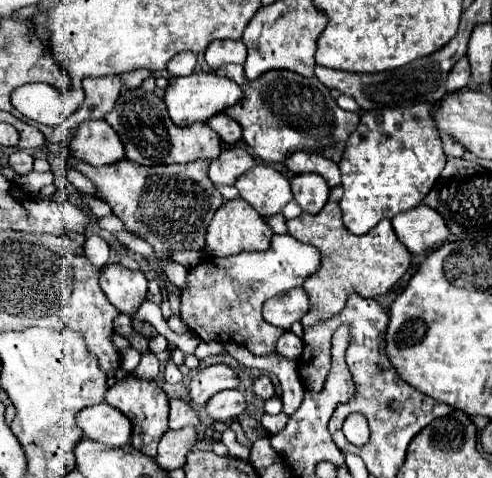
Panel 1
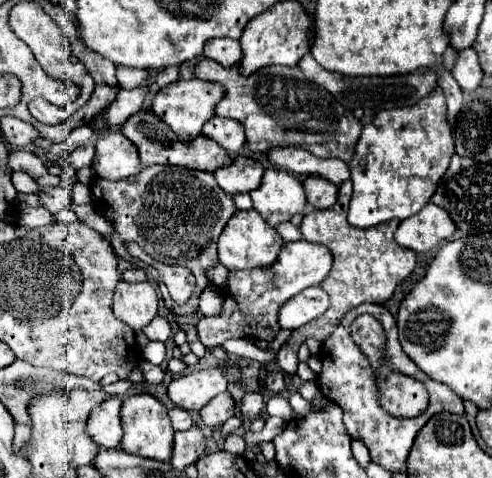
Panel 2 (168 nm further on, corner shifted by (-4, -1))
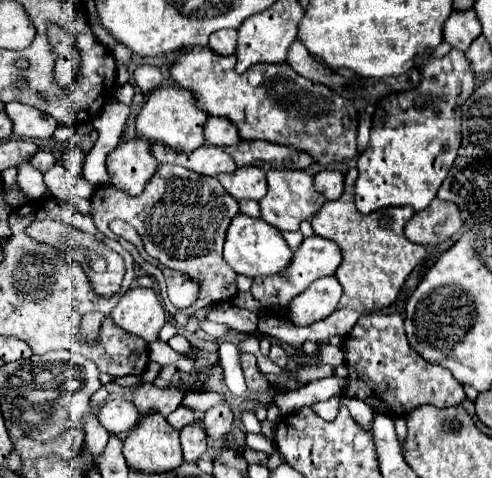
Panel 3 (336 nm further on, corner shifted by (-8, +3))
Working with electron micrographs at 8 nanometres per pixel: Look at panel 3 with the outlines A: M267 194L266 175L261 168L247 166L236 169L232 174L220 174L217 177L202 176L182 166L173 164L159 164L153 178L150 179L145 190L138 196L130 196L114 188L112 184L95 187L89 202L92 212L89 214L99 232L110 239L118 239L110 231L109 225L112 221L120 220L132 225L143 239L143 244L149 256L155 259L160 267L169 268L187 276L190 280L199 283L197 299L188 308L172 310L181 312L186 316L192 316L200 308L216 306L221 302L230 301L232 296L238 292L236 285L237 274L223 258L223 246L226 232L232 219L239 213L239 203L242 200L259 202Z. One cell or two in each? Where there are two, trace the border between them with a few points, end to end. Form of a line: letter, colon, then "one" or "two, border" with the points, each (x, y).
A: two, border (217, 177), (216, 179), (220, 185), (239, 202)

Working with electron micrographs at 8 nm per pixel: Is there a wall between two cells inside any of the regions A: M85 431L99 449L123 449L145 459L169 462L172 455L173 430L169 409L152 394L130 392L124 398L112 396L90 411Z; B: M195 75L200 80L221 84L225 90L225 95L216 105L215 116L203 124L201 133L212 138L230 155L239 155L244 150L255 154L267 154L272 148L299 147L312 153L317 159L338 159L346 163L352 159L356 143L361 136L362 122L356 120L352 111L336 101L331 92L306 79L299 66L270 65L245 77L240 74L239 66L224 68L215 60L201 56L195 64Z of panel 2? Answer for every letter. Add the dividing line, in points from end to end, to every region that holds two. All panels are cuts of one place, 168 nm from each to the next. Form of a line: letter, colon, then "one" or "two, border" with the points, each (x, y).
A: two, border (123, 398), (120, 407), (120, 423), (123, 435), (120, 438), (119, 447)
B: two, border (215, 115), (232, 117), (243, 128), (246, 149)

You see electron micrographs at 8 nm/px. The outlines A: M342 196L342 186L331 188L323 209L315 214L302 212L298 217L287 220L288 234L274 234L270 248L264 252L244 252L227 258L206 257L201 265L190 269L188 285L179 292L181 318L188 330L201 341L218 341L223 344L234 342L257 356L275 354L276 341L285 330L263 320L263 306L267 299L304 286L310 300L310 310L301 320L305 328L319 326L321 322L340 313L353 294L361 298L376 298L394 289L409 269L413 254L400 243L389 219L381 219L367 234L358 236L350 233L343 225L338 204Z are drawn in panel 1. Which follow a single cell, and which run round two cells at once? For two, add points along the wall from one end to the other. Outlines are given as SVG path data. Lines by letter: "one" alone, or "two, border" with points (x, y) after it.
A: two, border (288, 234), (304, 243), (312, 244), (320, 254), (319, 267), (303, 285)

